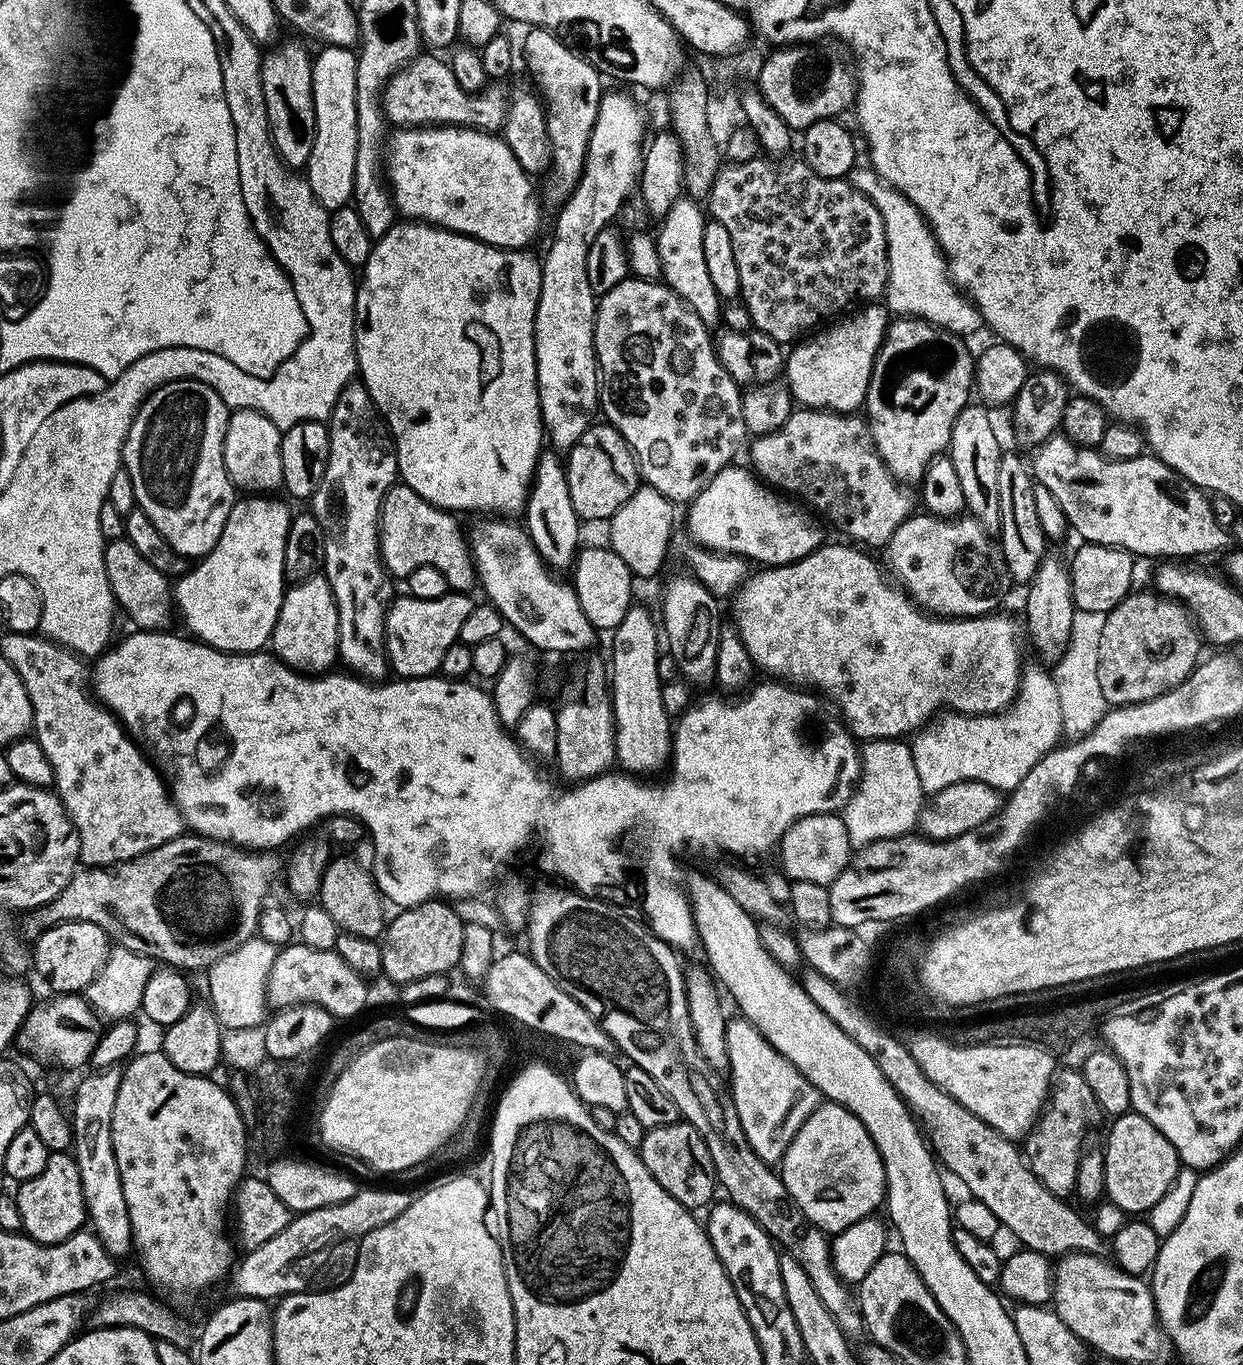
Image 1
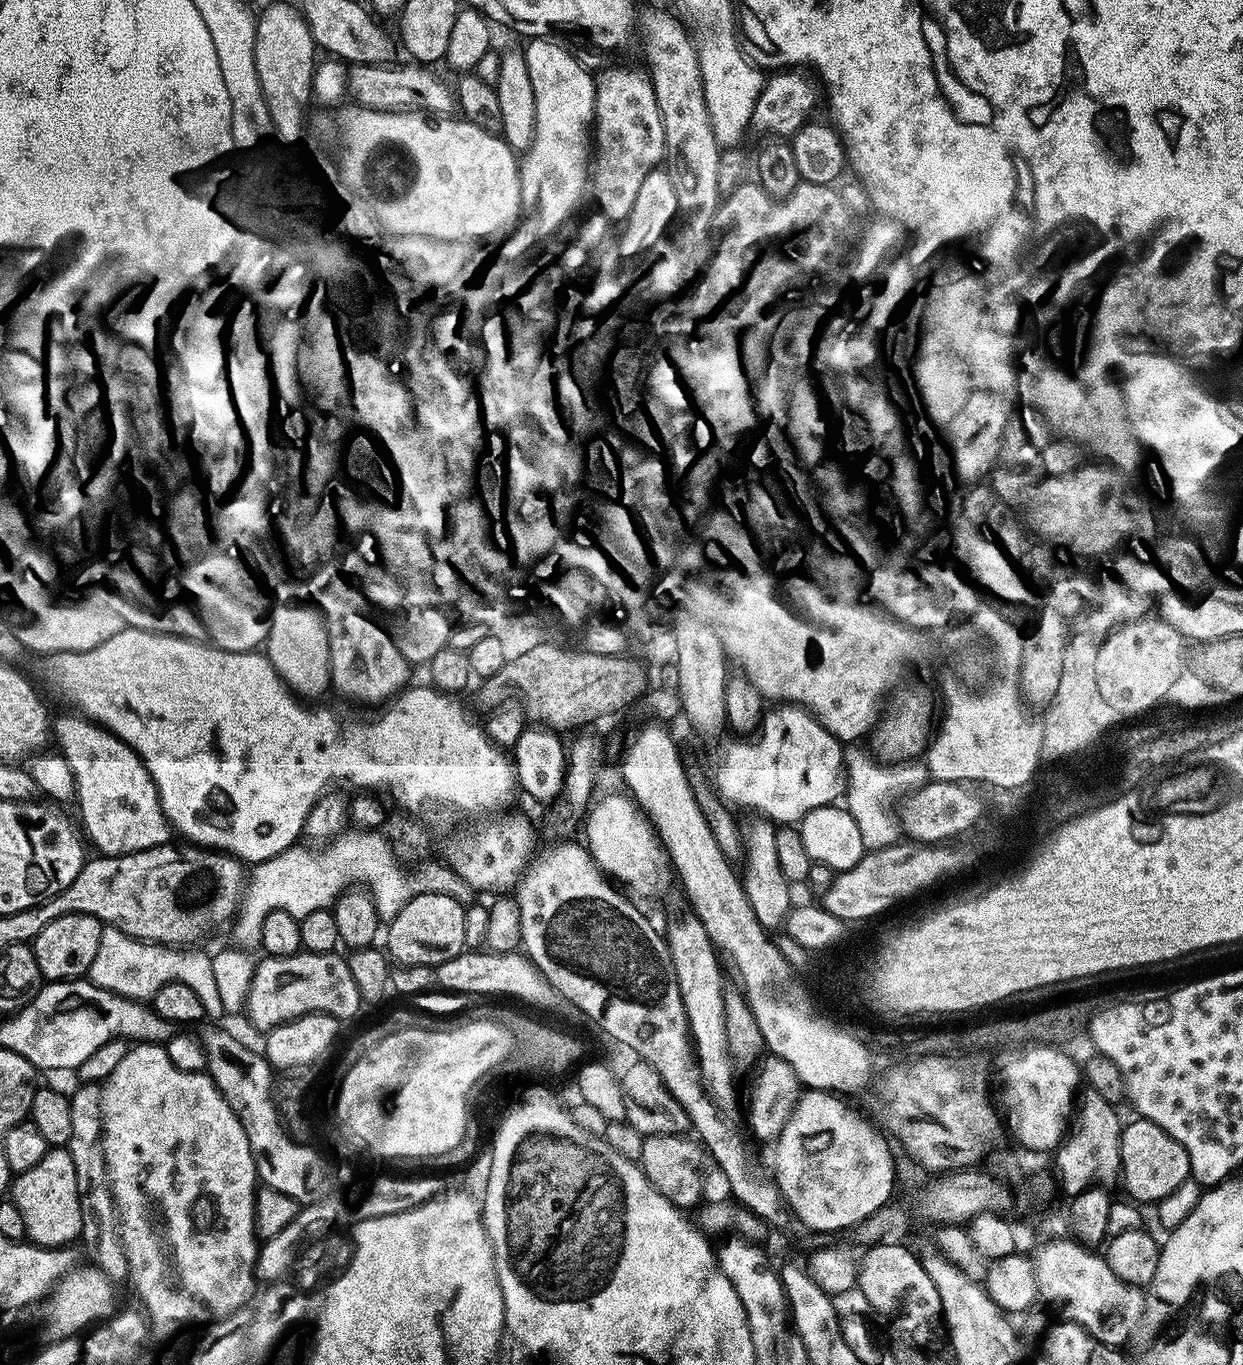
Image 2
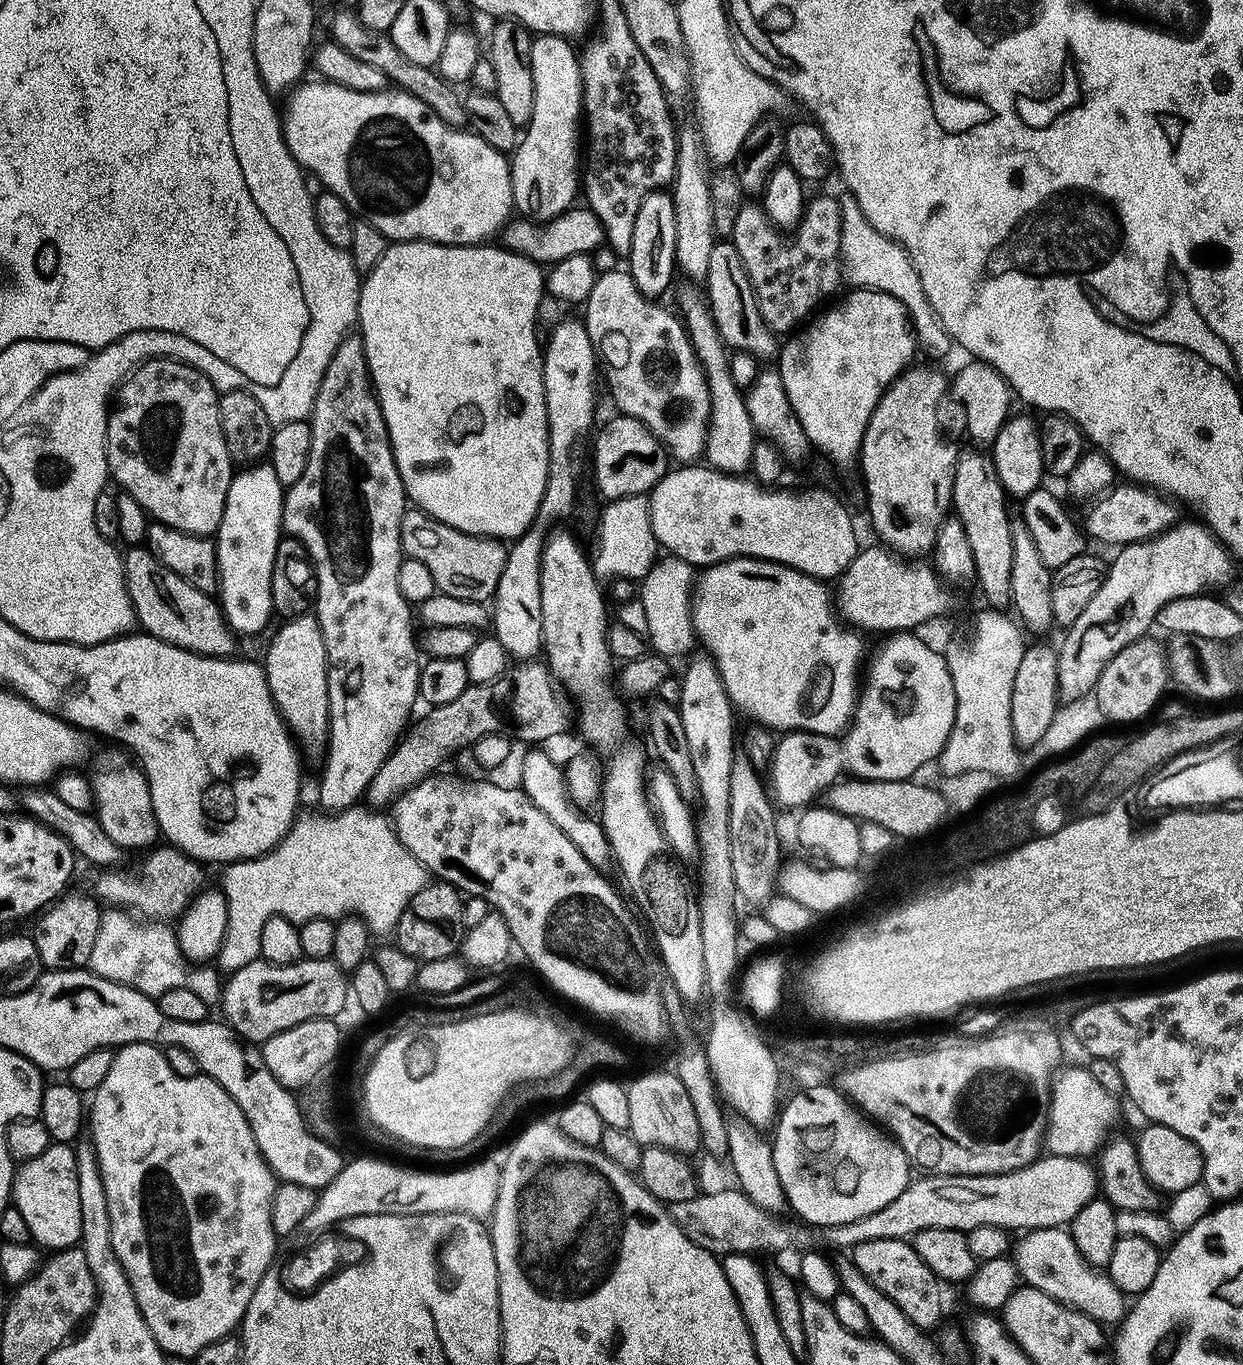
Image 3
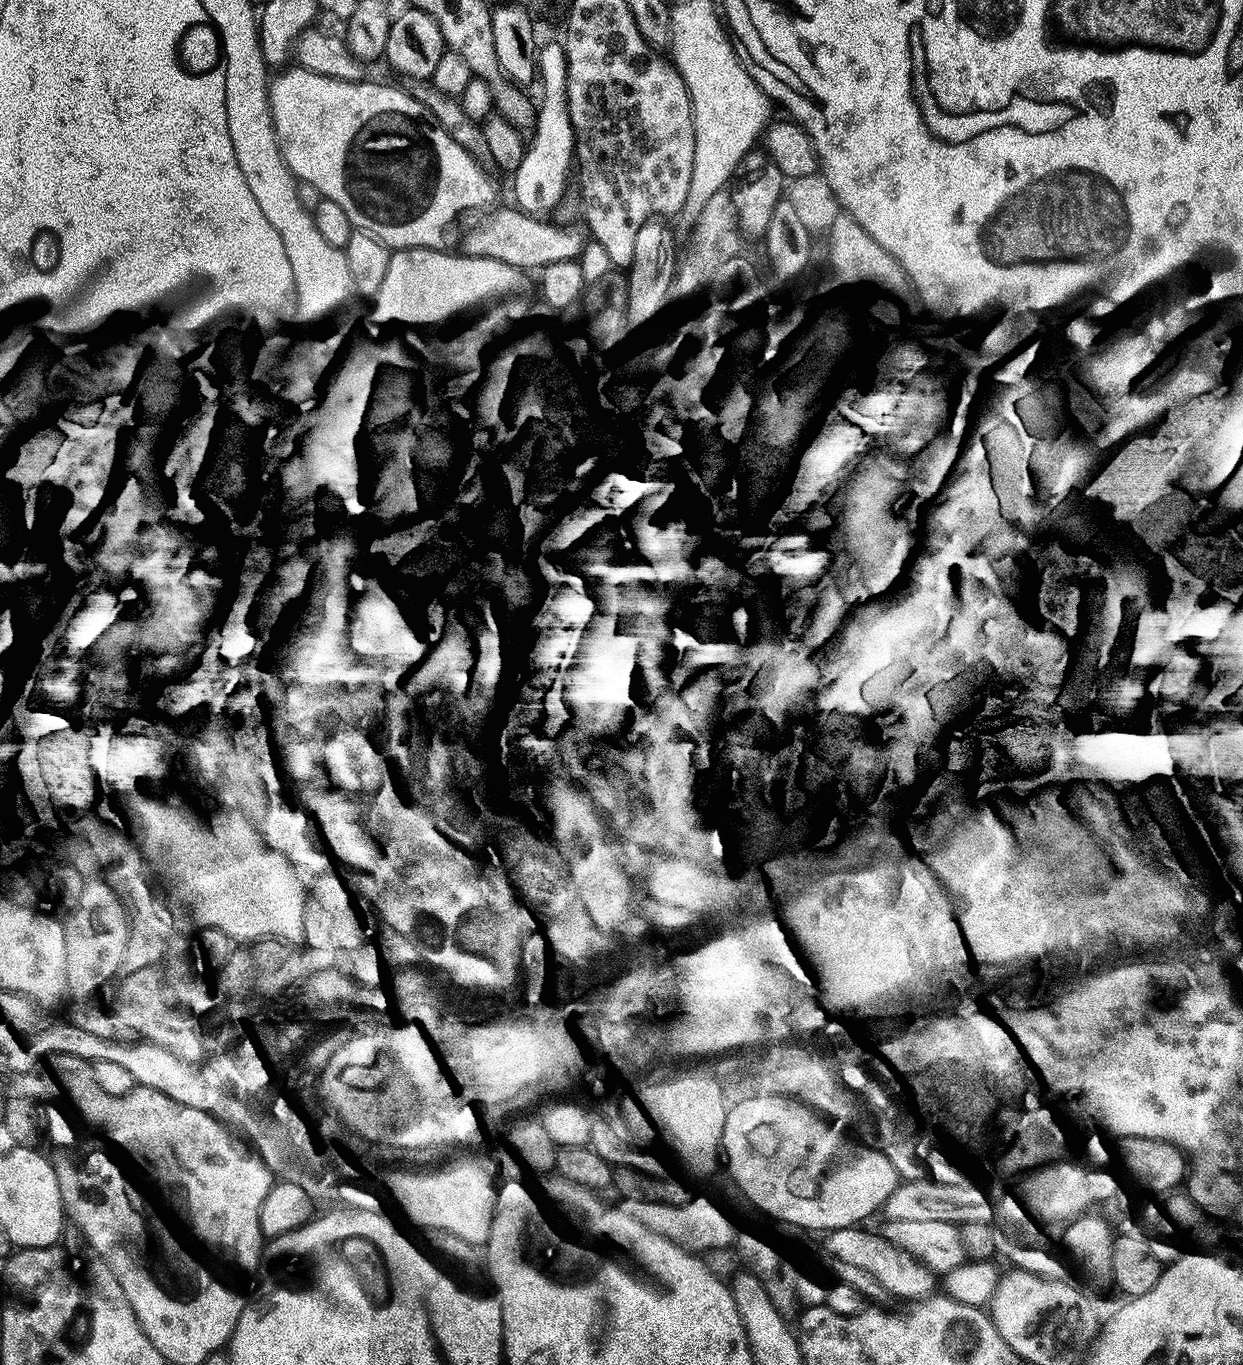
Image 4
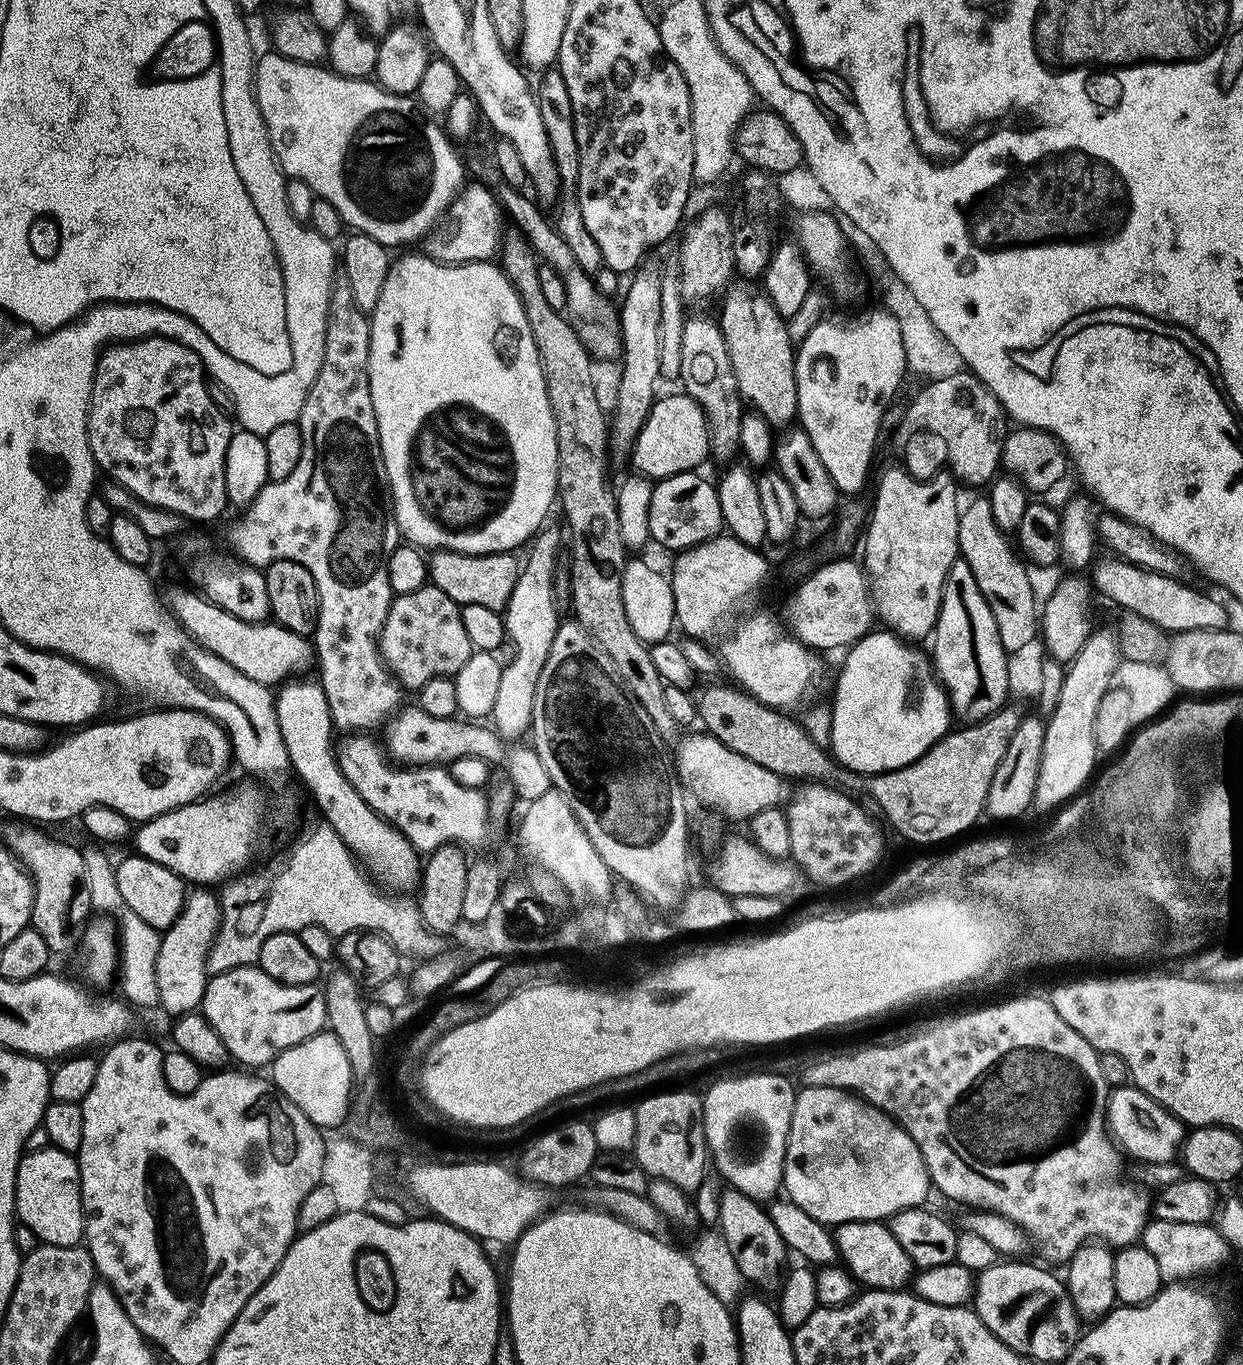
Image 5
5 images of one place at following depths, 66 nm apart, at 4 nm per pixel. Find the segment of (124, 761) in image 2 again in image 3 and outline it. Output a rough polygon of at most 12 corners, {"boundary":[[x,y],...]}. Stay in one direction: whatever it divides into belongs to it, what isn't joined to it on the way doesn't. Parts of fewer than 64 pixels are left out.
{"boundary":[[108,760],[91,777],[94,818],[110,842],[158,840],[148,780]]}

